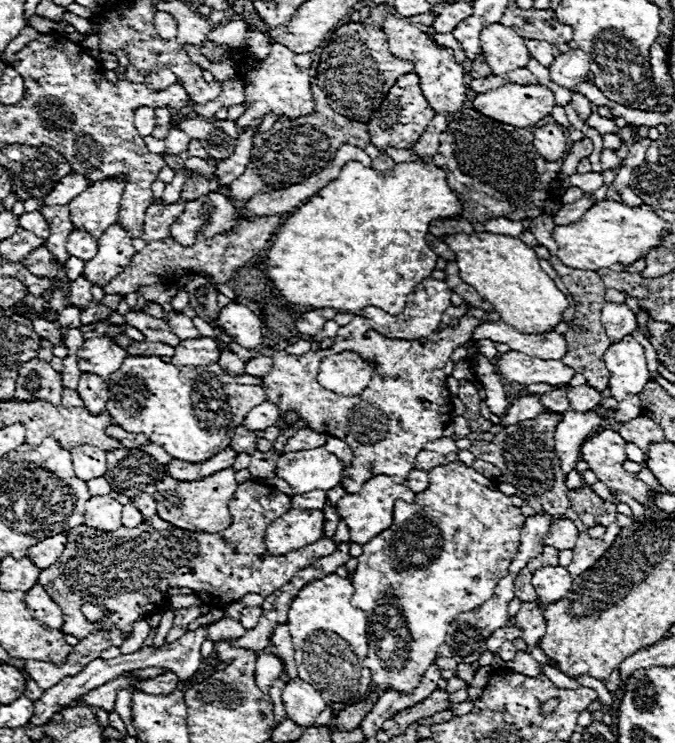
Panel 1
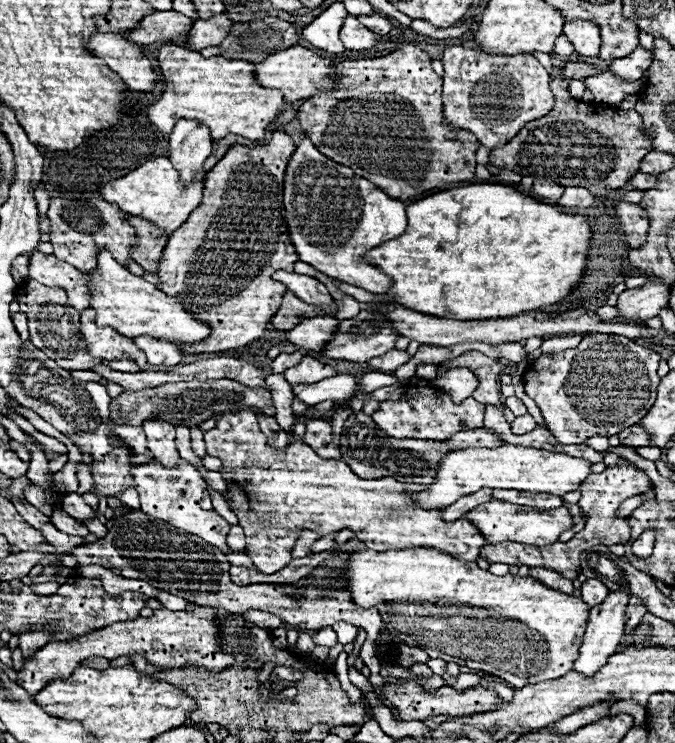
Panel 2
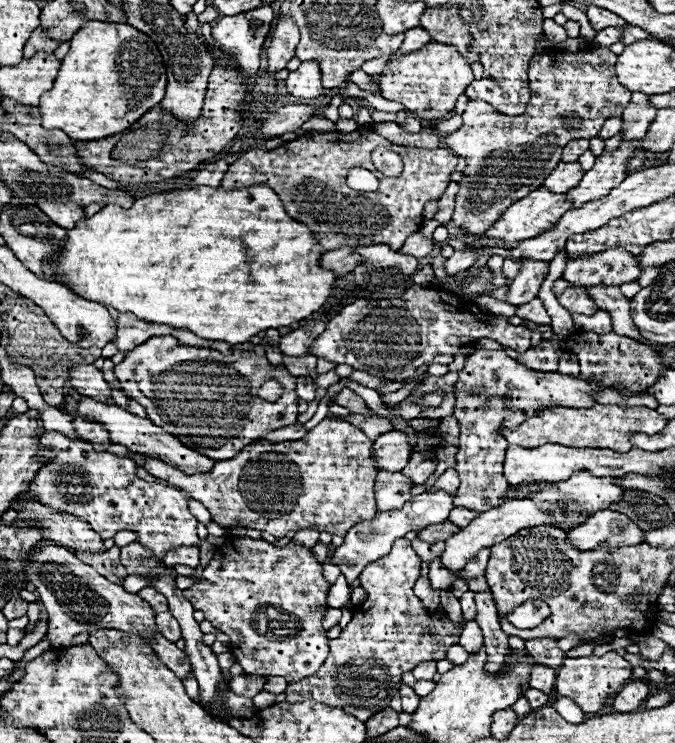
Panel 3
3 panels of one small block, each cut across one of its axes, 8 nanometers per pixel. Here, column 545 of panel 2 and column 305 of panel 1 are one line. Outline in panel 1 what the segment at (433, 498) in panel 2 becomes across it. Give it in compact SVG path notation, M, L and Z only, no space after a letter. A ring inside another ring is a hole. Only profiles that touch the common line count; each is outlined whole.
M324 446L280 456L276 474L286 480L294 494L330 490L340 482L342 464Z

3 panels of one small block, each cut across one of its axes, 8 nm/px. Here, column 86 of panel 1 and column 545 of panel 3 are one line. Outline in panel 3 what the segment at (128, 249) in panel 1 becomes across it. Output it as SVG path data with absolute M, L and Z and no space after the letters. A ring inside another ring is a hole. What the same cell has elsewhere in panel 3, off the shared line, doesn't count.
M520 260L520 270L510 286L508 302L514 306L520 306L520 304L526 304L532 298L536 298L546 276L548 276L548 262L544 262L544 260Z

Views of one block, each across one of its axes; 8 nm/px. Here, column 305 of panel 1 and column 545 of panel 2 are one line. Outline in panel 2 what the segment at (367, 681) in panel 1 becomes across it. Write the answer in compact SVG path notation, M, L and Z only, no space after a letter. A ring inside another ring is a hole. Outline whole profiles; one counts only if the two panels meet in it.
M406 548L406 550L388 550L388 552L368 552L368 550L360 550L354 552L348 560L346 560L346 568L344 568L344 590L350 592L352 600L360 606L360 608L372 608L376 606L380 616L382 616L382 630L388 630L392 636L400 638L400 644L408 644L408 646L418 646L422 650L426 650L430 654L430 658L442 658L446 662L456 662L460 666L468 666L472 670L480 670L480 672L488 672L492 676L498 676L502 680L506 680L512 688L522 688L526 684L538 684L544 680L554 680L564 676L566 672L572 670L572 664L578 656L578 646L582 642L584 636L584 628L588 622L588 610L590 606L586 606L580 598L556 592L552 588L546 588L544 584L536 582L534 578L520 578L520 576L494 576L488 570L478 568L476 562L460 562L444 552L438 552L434 548Z

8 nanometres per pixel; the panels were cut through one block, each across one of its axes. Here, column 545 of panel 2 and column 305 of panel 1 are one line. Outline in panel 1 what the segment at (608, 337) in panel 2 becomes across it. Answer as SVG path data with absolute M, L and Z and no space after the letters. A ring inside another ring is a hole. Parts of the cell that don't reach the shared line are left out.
M470 306L466 316L462 316L454 328L448 326L424 340L388 340L376 334L376 330L370 328L368 320L354 316L350 324L340 326L334 344L328 350L310 350L302 356L292 356L284 350L276 350L274 356L270 356L274 360L274 368L264 376L262 386L268 400L278 404L282 414L288 408L296 408L306 420L308 428L336 436L352 448L354 460L342 472L342 486L346 492L358 492L362 484L376 474L386 474L392 476L392 480L402 482L414 468L416 452L420 452L426 442L440 438L444 428L452 422L452 404L448 398L450 392L446 388L444 366L446 362L450 362L452 352L470 340L474 328L482 324L484 316L486 312L482 308ZM344 350L358 352L366 358L376 358L380 366L374 372L370 384L358 396L334 394L322 388L316 380L320 360L324 356L330 356L332 352Z

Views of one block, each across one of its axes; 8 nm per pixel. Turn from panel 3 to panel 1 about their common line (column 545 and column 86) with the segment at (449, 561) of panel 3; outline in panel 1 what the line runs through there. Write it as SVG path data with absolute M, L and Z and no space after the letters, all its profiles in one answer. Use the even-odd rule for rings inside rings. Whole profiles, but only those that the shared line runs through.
M94 496L86 504L84 524L102 532L114 532L122 526L122 504L108 496Z

